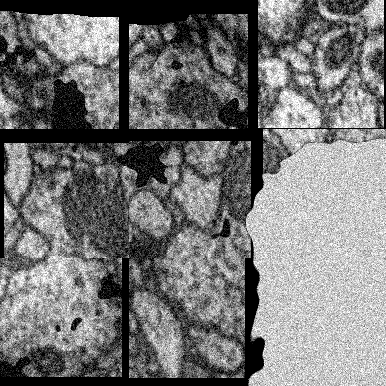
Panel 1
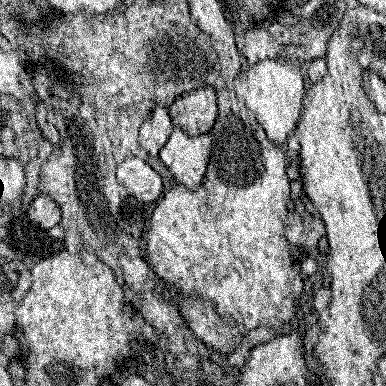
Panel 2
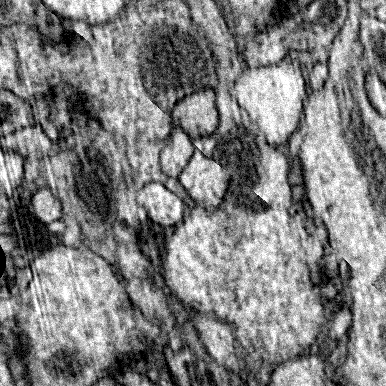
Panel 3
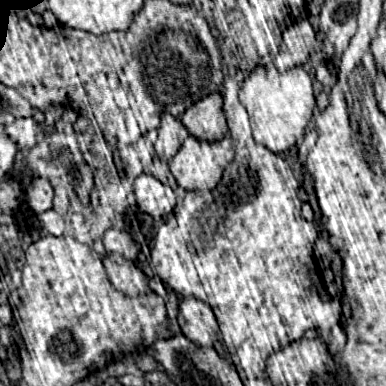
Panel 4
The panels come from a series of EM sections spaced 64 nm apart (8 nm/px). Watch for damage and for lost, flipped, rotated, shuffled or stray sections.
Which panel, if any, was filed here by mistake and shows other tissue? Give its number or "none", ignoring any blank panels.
none

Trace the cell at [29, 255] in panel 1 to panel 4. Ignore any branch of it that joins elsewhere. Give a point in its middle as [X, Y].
[41, 194]

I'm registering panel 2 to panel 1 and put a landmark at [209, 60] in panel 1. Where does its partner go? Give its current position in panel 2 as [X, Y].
[196, 19]

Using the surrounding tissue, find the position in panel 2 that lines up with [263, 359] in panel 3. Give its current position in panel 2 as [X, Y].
[244, 335]

